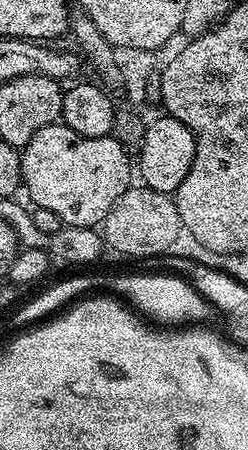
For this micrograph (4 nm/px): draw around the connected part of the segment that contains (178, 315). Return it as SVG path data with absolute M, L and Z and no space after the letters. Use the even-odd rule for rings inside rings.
M119 273L117 275L91 275L87 279L91 287L103 287L106 292L123 298L136 312L161 325L201 325L213 306L200 295L193 284L178 274L170 273Z

